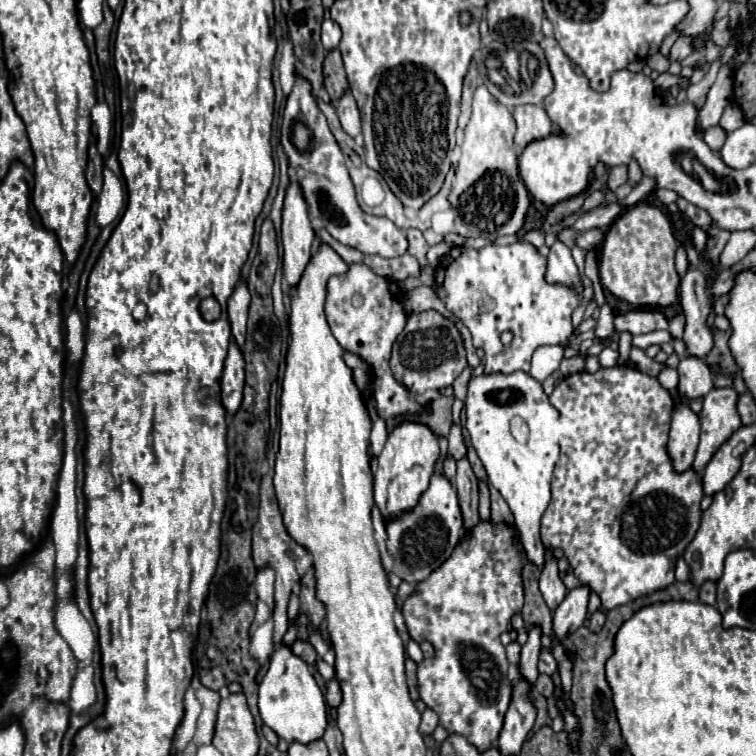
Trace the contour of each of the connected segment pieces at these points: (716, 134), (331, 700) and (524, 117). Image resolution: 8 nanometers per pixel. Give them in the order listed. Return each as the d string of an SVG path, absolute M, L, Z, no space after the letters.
M716 125L716 127L710 127L708 131L706 131L706 135L704 135L704 143L714 151L714 153L718 153L720 151L720 147L724 145L724 139L726 139L726 133Z
M330 679L326 685L326 703L330 707L338 707L342 703L342 693L340 693L340 685L336 679Z
M518 105L514 111L514 121L518 125L514 143L518 147L526 147L528 143L548 137L552 131L550 117L546 115L542 105Z

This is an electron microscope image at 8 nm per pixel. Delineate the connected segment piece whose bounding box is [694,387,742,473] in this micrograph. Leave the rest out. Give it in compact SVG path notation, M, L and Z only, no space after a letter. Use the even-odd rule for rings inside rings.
M732 387L726 389L712 389L704 397L704 409L700 413L702 421L702 433L700 433L700 445L694 459L694 471L702 473L710 457L716 453L716 449L738 429L742 427L740 415L736 411L738 393Z

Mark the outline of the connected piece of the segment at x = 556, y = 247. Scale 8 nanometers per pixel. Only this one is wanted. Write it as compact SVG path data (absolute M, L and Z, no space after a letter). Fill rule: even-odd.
M554 241L550 245L548 253L548 273L546 273L548 283L562 283L562 285L572 285L576 287L580 283L580 271L572 259L570 247L566 247L562 241Z

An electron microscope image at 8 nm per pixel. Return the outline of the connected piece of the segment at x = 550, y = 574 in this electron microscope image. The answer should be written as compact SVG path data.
M546 549L544 553L544 567L540 573L540 591L550 609L556 609L558 603L562 603L562 599L566 597L566 587L558 573L558 561L550 549Z

